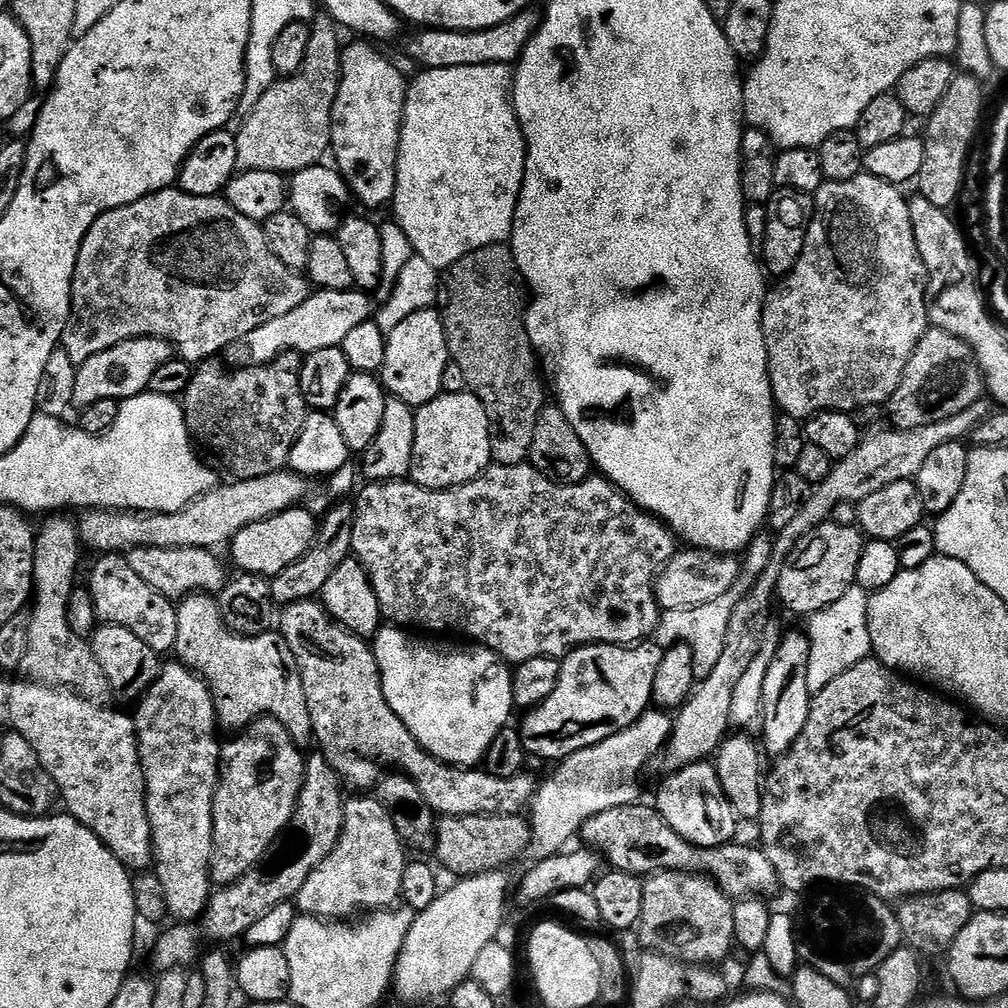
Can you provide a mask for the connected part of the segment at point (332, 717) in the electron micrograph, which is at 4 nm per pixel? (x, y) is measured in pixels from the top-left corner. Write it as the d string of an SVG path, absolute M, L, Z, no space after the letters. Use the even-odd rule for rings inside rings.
M319 599L287 605L279 613L278 631L302 674L312 735L315 743L320 743L319 755L327 758L349 789L375 789L382 779L380 768L388 768L384 770L399 770L409 776L432 811L441 817L518 816L531 805L538 780L529 774L498 778L486 770L457 768L435 760L406 730L406 722L390 710L372 644L337 624Z

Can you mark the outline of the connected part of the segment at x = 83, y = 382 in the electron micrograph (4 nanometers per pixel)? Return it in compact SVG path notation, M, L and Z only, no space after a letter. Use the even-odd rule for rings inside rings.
M143 336L126 342L118 342L110 350L102 350L102 354L94 354L94 358L86 358L86 362L78 365L74 378L75 407L83 410L86 406L94 406L94 402L102 402L102 398L125 401L141 396L148 391L150 378L154 378L154 370L167 360L173 359L174 349L165 340L156 336Z

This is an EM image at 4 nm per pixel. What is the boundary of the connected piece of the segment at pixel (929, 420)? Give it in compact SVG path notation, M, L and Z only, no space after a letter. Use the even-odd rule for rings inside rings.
M929 327L918 342L916 353L906 366L906 374L902 374L902 382L898 390L894 390L894 394L888 400L886 411L892 419L891 427L905 432L922 426L930 426L934 422L942 422L942 418L954 418L954 414L962 414L962 410L981 403L985 392L984 375L980 373L976 355L970 350L968 343L954 334L943 332L940 328Z

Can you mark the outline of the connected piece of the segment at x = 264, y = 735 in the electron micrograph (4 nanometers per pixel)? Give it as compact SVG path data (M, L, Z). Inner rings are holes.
M269 716L249 724L220 753L220 781L214 794L214 850L210 858L212 883L227 886L241 880L255 864L269 855L270 849L283 837L292 823L296 803L304 785L305 753L290 738L286 726Z

